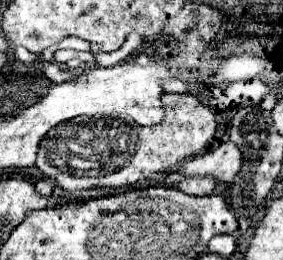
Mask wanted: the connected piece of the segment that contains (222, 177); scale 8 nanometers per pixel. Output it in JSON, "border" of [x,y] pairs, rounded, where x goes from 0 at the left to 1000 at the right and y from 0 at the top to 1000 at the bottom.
{"border":[[[809,542],[809,550],[781,550],[753,581],[710,588],[689,612],[647,627],[633,658],[597,665],[590,681],[562,688],[562,704],[618,712],[625,696],[675,681],[675,673],[753,673],[774,696],[816,704],[830,688],[830,673],[845,665],[852,635],[859,635],[859,588],[852,588],[845,558]]]}

